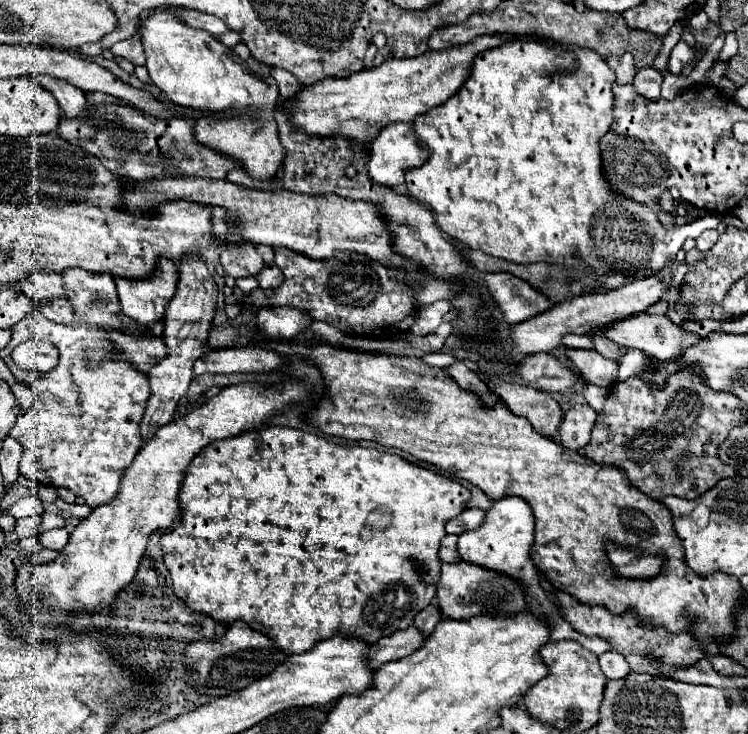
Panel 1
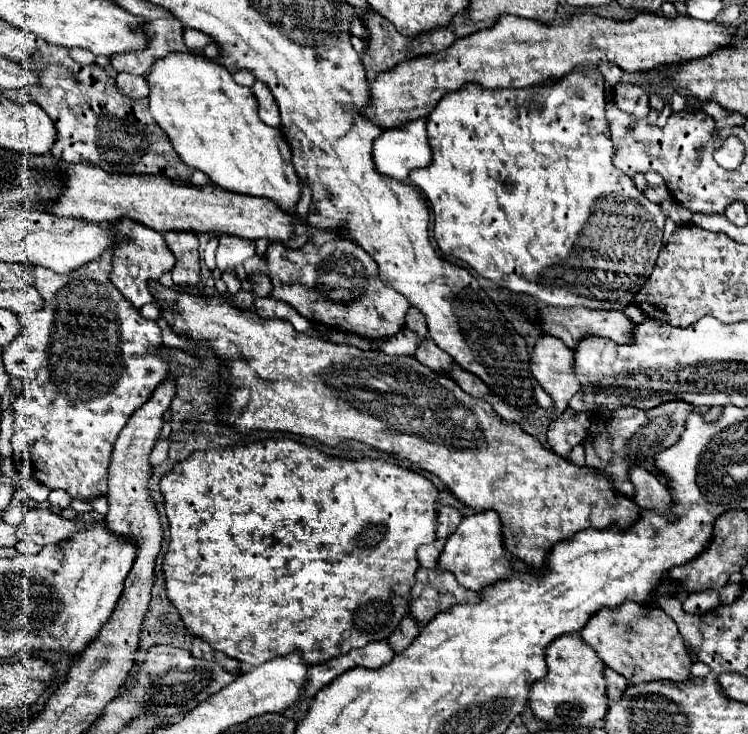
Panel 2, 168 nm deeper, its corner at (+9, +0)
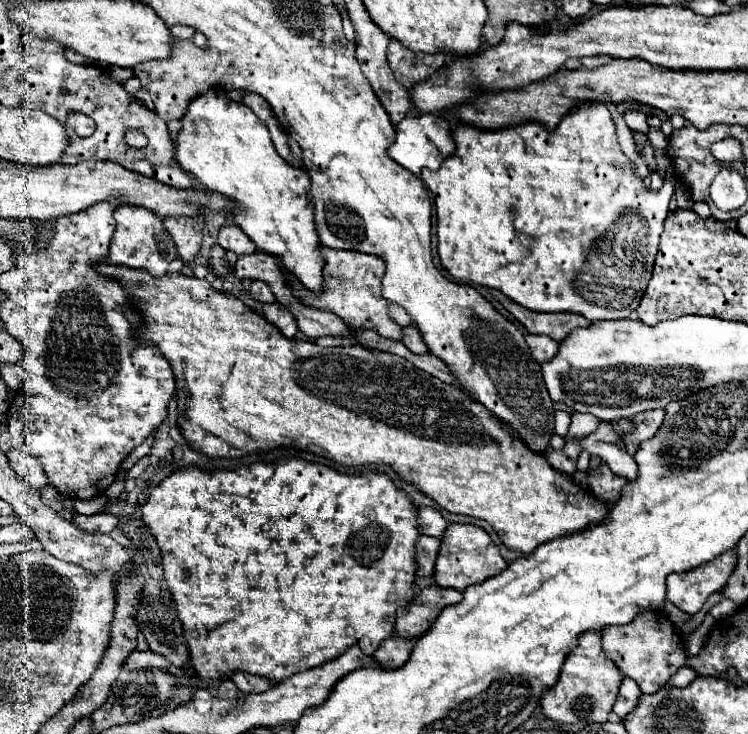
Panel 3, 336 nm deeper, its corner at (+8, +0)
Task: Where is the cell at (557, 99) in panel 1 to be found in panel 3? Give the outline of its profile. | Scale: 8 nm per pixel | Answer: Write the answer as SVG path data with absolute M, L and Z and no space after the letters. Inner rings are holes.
M594 103L596 107L578 107L578 111L572 111L562 119L562 125L554 129L554 133L546 131L546 127L538 123L524 123L518 127L508 127L502 131L478 131L476 127L458 125L452 133L456 141L456 155L446 157L442 161L442 167L438 171L422 171L422 181L434 195L436 203L436 217L438 217L438 257L442 267L464 285L484 285L502 291L508 299L514 303L520 303L522 307L530 311L540 313L576 313L586 317L588 321L600 321L600 319L624 319L630 317L632 311L638 309L640 299L648 287L654 257L658 251L658 239L664 231L664 219L668 215L668 203L674 193L672 181L666 183L666 193L646 189L642 179L634 173L634 163L622 153L618 139L616 139L616 127L610 117L610 111L602 103Z

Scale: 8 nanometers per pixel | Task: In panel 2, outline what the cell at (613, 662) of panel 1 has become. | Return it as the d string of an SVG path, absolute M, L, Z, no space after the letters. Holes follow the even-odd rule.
M605 667L603 677L607 683L607 695L611 699L617 699L617 695L621 695L621 691L627 687L627 679L623 675L619 675L617 671L613 671L611 667Z

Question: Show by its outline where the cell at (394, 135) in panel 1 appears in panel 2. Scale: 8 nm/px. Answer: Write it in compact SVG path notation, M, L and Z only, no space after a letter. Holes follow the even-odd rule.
M425 119L409 121L407 125L385 129L373 143L375 169L389 179L405 181L409 171L431 163Z

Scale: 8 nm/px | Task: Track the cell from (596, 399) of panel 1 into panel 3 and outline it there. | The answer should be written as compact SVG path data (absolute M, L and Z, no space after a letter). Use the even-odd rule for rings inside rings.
M556 411L556 433L560 437L568 433L568 425L570 425L570 415L566 411Z

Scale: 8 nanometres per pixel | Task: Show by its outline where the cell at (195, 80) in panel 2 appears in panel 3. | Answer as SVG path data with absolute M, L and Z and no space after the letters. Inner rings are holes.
M206 91L194 99L180 119L182 131L178 135L180 167L196 175L208 191L226 195L234 203L232 221L250 235L250 241L264 253L278 257L282 265L296 275L296 279L312 293L322 291L322 269L326 265L320 253L320 239L314 223L314 207L310 205L310 177L306 171L288 165L274 149L266 123L252 113L250 107L230 101L222 91Z

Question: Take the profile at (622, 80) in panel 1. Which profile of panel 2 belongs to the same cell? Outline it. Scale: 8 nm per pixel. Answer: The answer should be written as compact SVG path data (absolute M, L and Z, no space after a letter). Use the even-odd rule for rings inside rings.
M599 63L599 71L603 73L605 81L607 81L611 87L619 83L619 77L621 77L621 73L623 73L623 69L621 69L619 65L615 65L615 63Z

